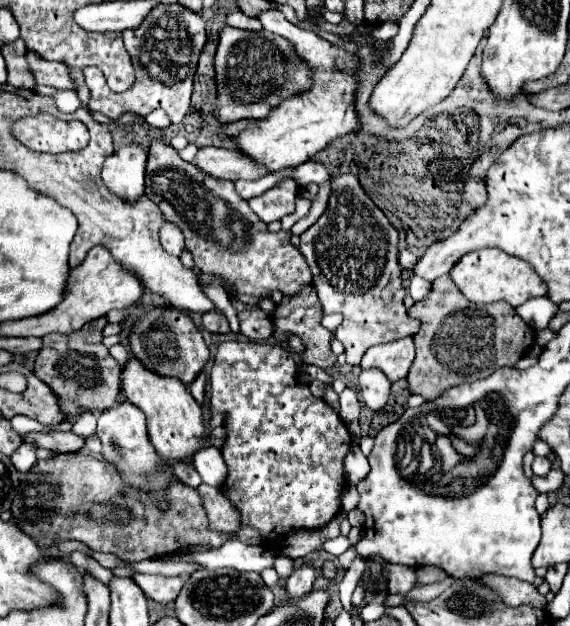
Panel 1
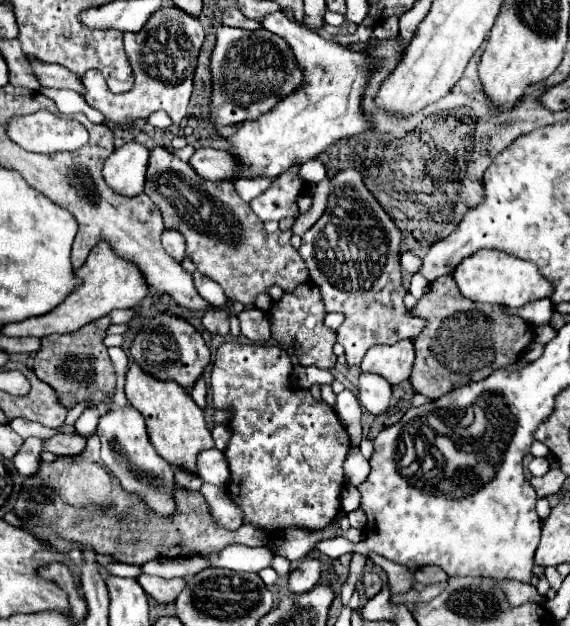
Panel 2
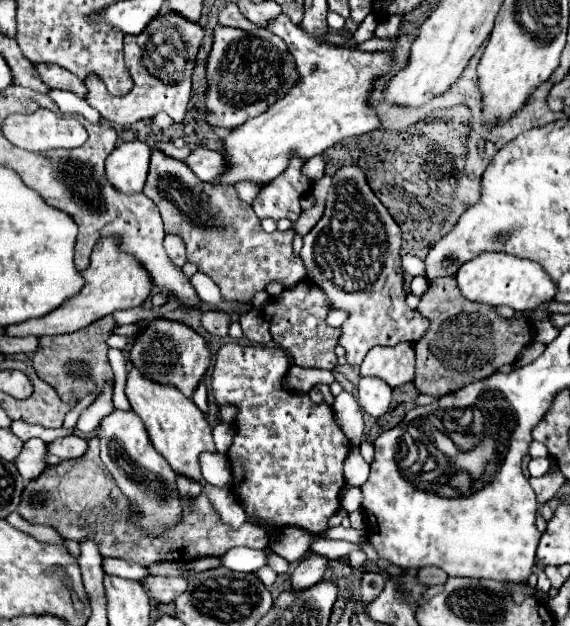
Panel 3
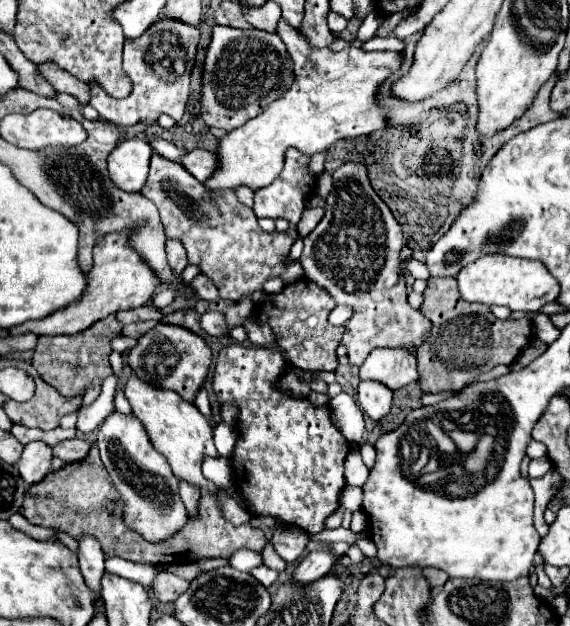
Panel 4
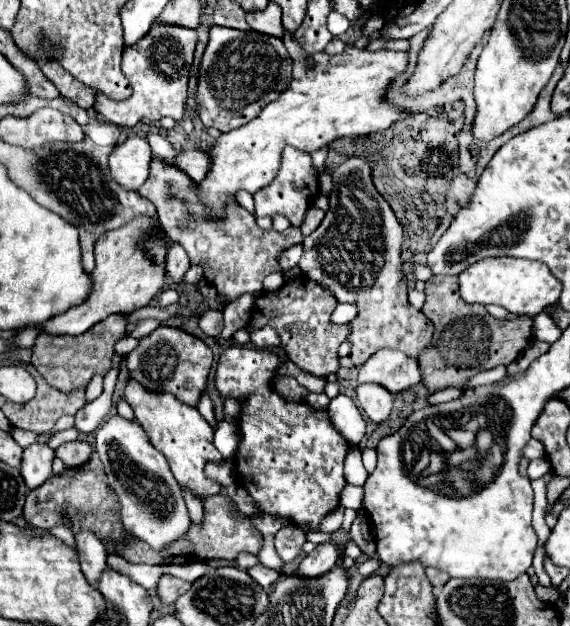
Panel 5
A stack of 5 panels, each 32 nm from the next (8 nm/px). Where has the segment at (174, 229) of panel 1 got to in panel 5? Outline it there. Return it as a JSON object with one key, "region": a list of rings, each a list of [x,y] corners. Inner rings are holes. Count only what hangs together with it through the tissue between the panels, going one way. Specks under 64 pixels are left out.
{"region":[[[174,242],[174,244],[170,244],[170,246],[168,246],[168,258],[166,258],[166,262],[168,262],[170,282],[180,284],[180,282],[182,282],[184,272],[186,272],[186,270],[188,270],[188,266],[190,266],[190,260],[188,260],[188,256],[186,256],[186,252],[184,252],[182,244]]]}

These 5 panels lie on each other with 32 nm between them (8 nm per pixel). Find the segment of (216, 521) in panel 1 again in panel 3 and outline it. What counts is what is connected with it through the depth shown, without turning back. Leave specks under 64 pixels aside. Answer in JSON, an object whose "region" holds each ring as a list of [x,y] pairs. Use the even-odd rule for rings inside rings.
{"region":[[[204,486],[204,494],[210,496],[210,504],[216,510],[218,518],[224,520],[224,524],[228,524],[230,528],[240,528],[246,522],[246,512],[242,510],[242,506],[236,502],[236,498],[232,496],[232,492],[228,488],[218,488],[218,486]]]}

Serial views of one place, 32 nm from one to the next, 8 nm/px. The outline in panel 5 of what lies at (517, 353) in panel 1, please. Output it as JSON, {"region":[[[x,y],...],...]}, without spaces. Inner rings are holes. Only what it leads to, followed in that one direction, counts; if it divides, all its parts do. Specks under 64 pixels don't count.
{"region":[[[432,276],[426,282],[426,302],[422,312],[434,324],[434,336],[418,356],[422,384],[428,392],[446,388],[464,388],[464,384],[478,372],[490,370],[498,364],[508,366],[530,344],[532,318],[520,316],[512,320],[496,320],[486,306],[468,304],[460,298],[456,276]]]}

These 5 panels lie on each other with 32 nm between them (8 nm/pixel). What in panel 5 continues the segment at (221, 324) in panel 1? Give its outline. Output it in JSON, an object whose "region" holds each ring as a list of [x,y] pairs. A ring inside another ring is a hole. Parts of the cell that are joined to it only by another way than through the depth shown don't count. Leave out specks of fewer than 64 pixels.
{"region":[[[206,310],[200,316],[200,328],[208,336],[220,336],[222,332],[222,312],[220,310]]]}

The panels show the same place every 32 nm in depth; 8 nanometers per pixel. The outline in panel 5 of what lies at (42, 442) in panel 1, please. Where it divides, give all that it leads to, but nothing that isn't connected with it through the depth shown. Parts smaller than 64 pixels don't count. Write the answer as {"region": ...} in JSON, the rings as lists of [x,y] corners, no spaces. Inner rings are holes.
{"region":[[[74,440],[74,442],[66,442],[62,446],[58,446],[56,450],[56,456],[68,466],[68,468],[76,468],[76,464],[84,464],[88,460],[88,456],[92,454],[92,446],[88,442],[80,442],[80,440]]]}

